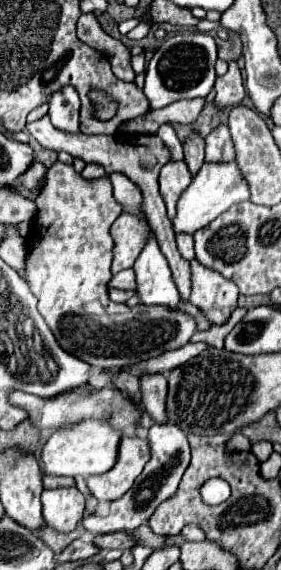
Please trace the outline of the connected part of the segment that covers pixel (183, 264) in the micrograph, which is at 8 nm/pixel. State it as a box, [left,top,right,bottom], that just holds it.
[28,114,190,300]

